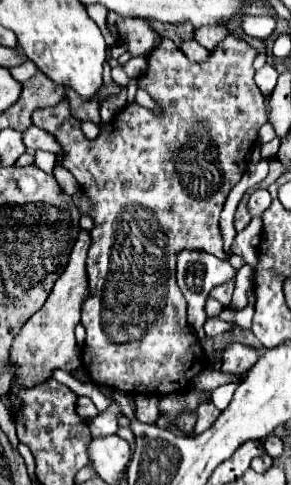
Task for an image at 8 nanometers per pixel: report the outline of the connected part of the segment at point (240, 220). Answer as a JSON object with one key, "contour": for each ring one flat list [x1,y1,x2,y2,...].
{"contour":[[251,189,243,195,243,199,241,199,239,207,237,207,237,213,235,213,235,227,237,227,237,231,243,231,243,229,251,223,251,215,249,215,249,211,247,211,247,199,249,199,249,193,251,193]]}

